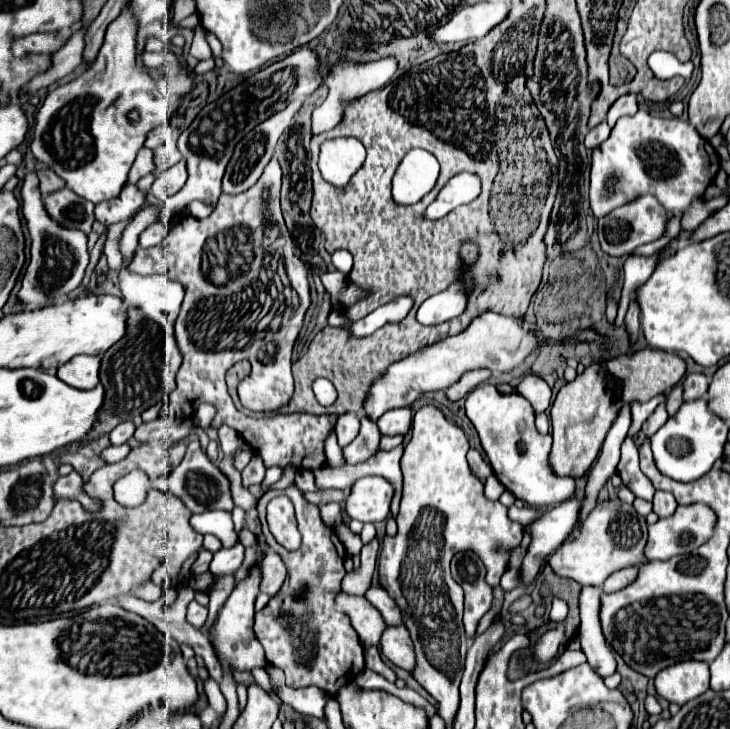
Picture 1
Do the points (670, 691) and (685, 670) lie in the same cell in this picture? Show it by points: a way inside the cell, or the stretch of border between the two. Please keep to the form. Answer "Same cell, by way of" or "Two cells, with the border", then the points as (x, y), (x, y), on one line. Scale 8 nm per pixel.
Same cell, by way of (674, 679)

